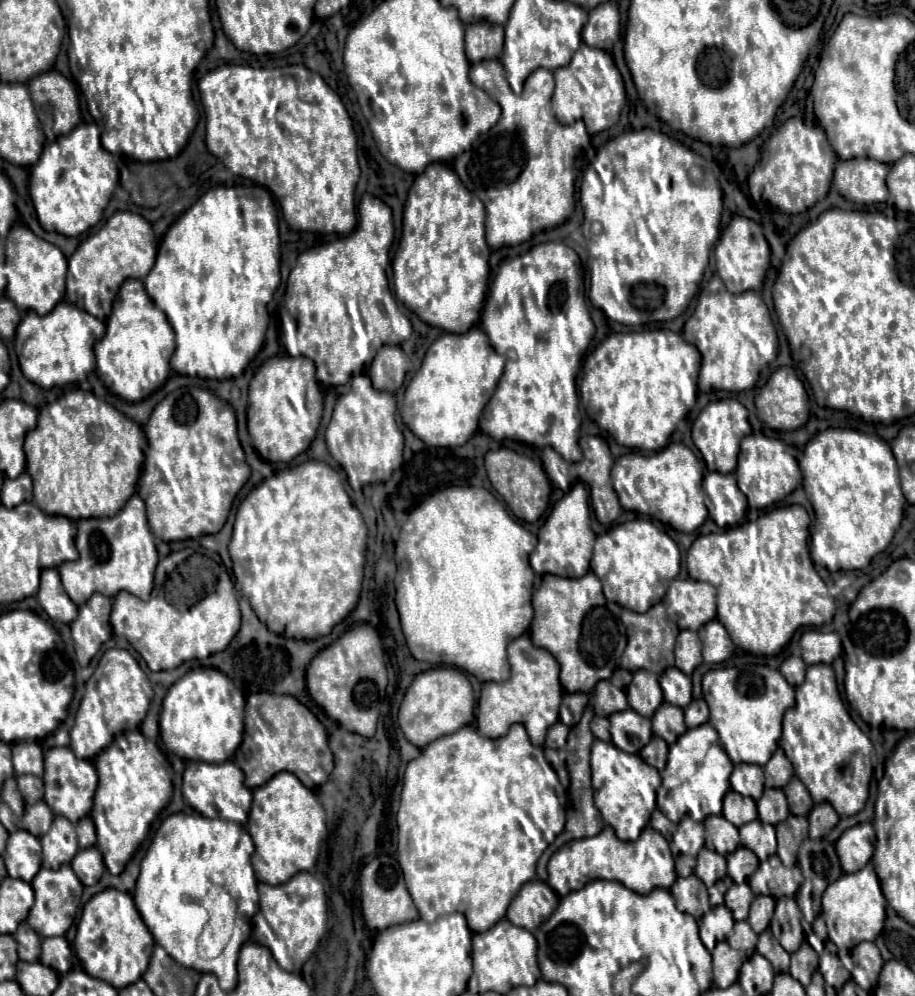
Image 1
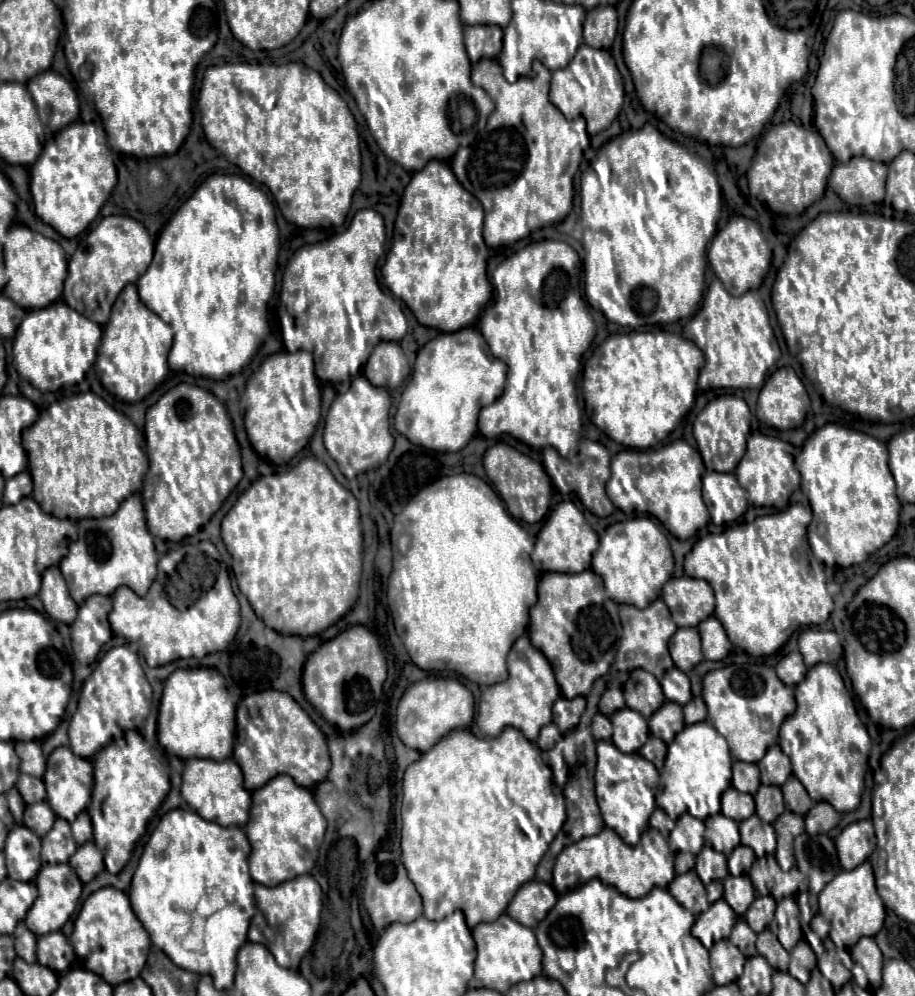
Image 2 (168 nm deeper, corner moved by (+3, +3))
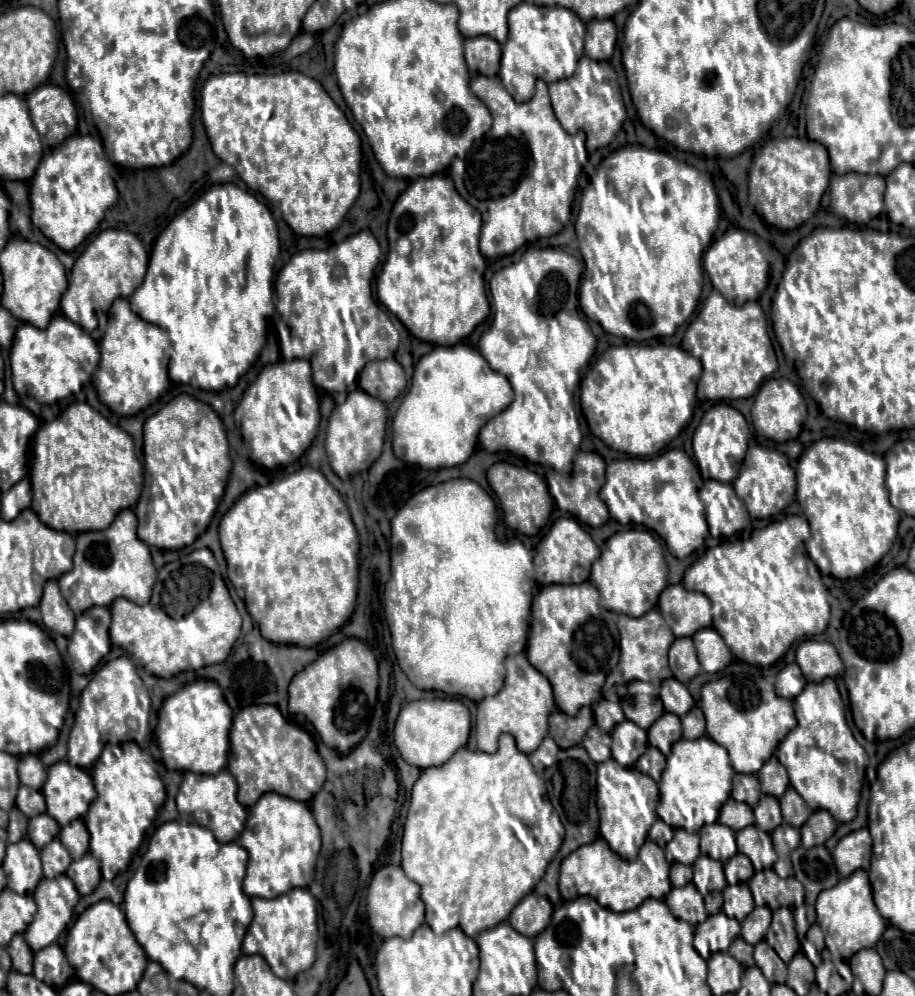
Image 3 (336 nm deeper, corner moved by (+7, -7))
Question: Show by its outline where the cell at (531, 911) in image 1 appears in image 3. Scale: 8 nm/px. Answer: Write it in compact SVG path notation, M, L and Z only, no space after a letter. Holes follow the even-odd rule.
M530 892L518 902L518 906L512 910L508 920L510 920L512 928L516 928L516 932L520 932L528 938L534 938L548 926L550 918L552 918L550 900Z

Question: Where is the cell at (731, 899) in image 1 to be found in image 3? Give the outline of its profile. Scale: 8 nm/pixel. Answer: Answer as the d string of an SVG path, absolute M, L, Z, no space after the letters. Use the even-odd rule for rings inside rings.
M748 884L728 886L722 894L724 894L722 912L728 918L736 918L738 922L742 922L754 910L754 900L752 900L752 892L750 892Z

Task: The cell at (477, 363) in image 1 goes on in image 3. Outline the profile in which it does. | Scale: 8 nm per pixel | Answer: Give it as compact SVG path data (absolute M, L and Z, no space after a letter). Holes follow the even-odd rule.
M436 346L414 366L412 386L392 420L394 454L428 470L464 464L478 446L479 431L512 402L510 382L492 372L484 356L468 346Z

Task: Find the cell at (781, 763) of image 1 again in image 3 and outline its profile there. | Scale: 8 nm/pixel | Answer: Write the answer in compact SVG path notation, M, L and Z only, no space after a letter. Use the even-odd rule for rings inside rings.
M772 756L762 768L760 772L756 774L758 780L760 780L760 786L762 786L762 794L770 794L770 796L776 796L780 798L786 788L788 788L788 772L786 768L778 762L776 756Z

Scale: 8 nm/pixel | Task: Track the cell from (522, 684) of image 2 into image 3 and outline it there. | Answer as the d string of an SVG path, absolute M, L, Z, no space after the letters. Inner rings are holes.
M524 652L508 656L504 688L496 696L484 698L482 702L478 702L478 714L476 714L478 750L496 752L498 736L508 732L516 738L518 750L524 754L530 754L540 746L540 742L548 734L548 716L552 708L554 708L554 696L548 680L540 672L536 672L532 664L528 664L528 658Z

